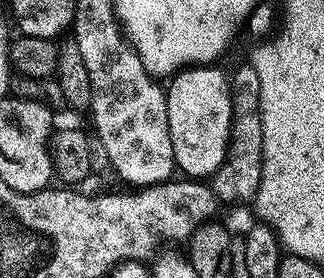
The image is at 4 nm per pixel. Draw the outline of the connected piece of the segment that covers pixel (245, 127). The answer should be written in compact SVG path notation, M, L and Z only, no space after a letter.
M246 66L230 79L232 94L232 122L230 123L230 142L224 161L214 172L212 187L214 195L223 205L249 205L260 190L262 181L262 159L264 158L264 126L260 114L260 77L253 66Z

